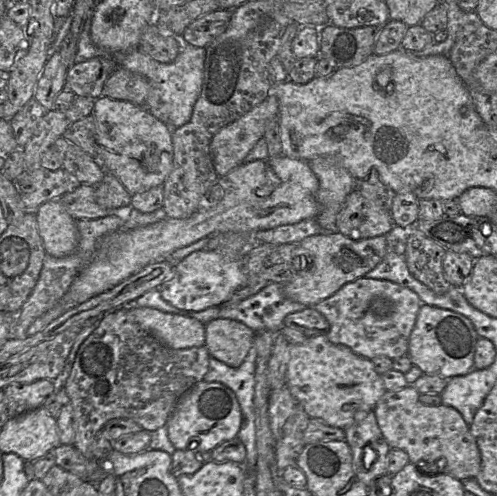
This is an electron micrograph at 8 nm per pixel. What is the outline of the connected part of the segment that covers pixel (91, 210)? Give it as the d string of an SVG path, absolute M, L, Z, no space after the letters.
M81 184L74 191L64 194L59 199L75 220L97 219L109 214L109 209L96 202L95 186Z

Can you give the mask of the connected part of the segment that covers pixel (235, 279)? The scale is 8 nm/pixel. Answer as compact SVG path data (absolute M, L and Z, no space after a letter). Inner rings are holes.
M198 250L174 263L171 274L157 289L172 306L199 312L226 303L242 282L241 258L227 259L214 251Z

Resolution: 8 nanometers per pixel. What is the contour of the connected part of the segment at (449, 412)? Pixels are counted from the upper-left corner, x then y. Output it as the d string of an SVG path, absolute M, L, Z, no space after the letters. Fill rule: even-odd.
M413 385L399 390L387 390L375 405L373 411L378 427L391 449L407 453L409 462L423 474L447 474L459 480L475 479L481 468L481 455L475 438L461 414L446 405L427 406L419 401L420 393Z

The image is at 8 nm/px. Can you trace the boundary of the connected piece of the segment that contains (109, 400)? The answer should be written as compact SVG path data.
M129 306L111 310L100 317L94 331L79 346L63 386L72 405L73 446L89 460L95 460L91 454L91 444L109 420L129 419L142 430L155 431L166 425L178 400L203 381L208 371L210 355L205 346L187 349L166 346L137 324Z

